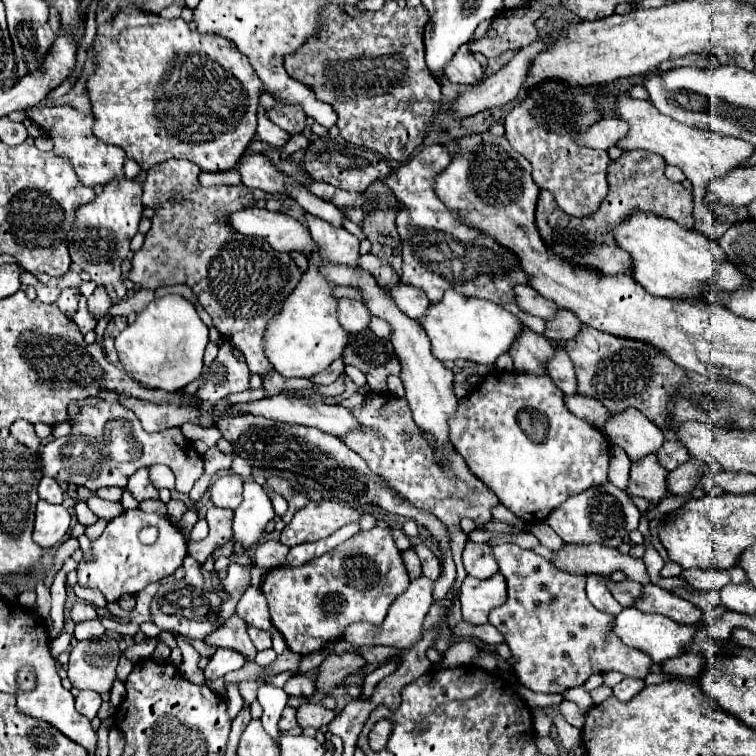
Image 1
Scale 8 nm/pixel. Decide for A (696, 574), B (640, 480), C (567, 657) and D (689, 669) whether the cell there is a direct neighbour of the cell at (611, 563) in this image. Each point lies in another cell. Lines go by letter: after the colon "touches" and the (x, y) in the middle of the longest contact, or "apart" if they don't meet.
A: apart
B: apart
C: touches (566, 571)
D: apart

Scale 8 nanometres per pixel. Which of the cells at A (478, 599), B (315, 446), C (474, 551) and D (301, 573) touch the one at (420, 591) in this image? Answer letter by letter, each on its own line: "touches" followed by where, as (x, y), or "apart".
A: apart
B: touches (431, 591)
C: apart
D: touches (385, 614)

